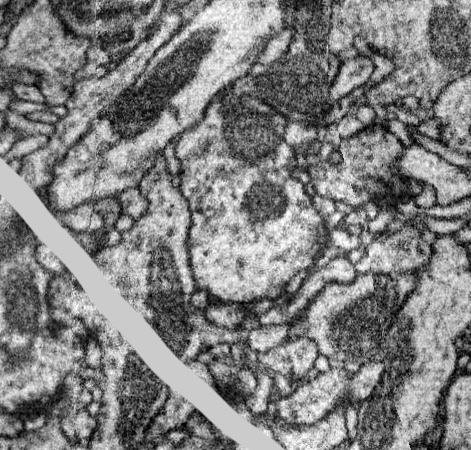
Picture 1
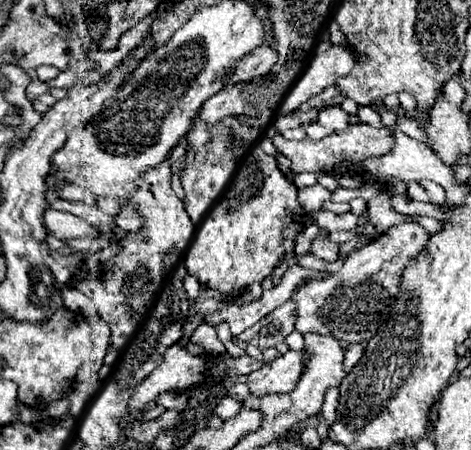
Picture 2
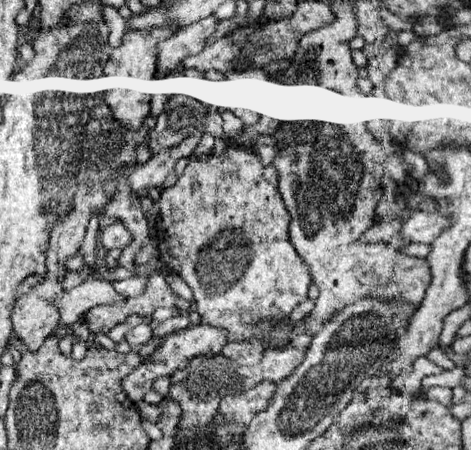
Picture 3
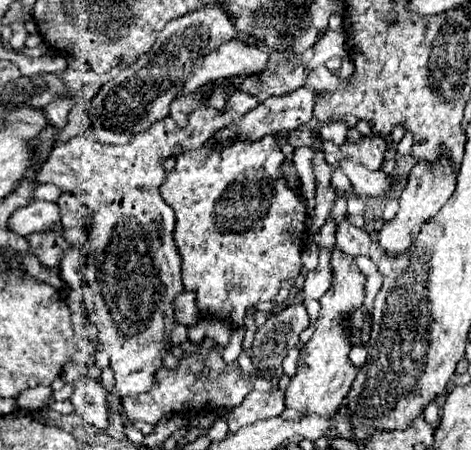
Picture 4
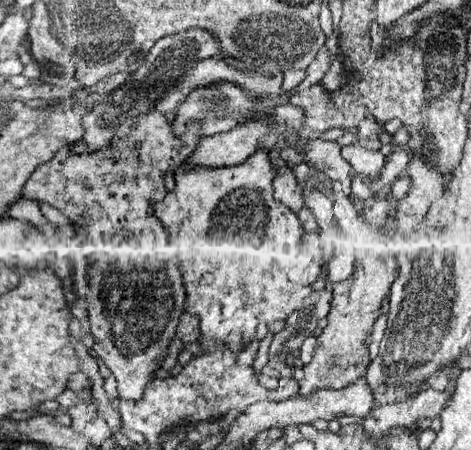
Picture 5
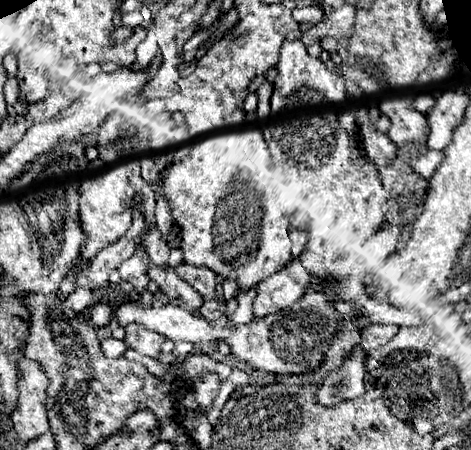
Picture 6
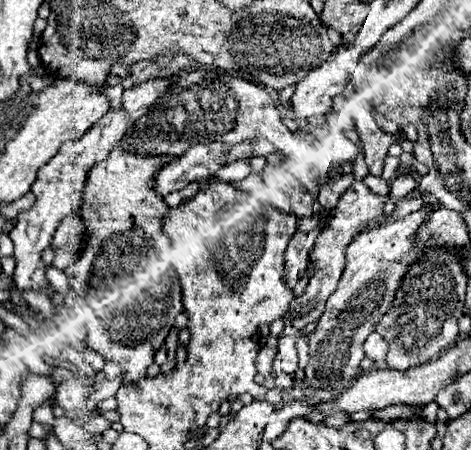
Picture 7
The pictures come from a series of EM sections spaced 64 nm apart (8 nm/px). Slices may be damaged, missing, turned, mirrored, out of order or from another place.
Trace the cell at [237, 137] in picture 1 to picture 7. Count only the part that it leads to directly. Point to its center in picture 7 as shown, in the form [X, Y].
[230, 244]

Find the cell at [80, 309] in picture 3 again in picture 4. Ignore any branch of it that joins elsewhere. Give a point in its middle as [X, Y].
[368, 184]

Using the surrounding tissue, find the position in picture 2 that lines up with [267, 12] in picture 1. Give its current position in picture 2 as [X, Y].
[253, 25]

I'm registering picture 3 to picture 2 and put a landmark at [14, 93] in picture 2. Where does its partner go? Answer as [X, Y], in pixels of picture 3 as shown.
[467, 365]

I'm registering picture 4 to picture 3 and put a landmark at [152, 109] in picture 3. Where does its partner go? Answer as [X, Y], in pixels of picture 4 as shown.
[300, 355]

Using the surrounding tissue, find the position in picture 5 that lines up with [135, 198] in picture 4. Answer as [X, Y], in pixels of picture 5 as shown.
[126, 211]

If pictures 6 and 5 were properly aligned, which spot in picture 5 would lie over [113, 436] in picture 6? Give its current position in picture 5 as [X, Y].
[411, 47]

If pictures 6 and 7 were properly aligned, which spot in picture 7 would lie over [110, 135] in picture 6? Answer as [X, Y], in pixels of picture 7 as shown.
[346, 367]

